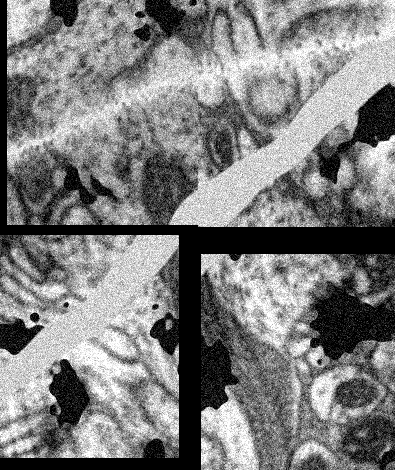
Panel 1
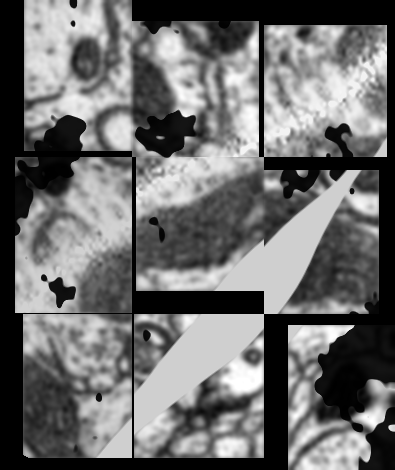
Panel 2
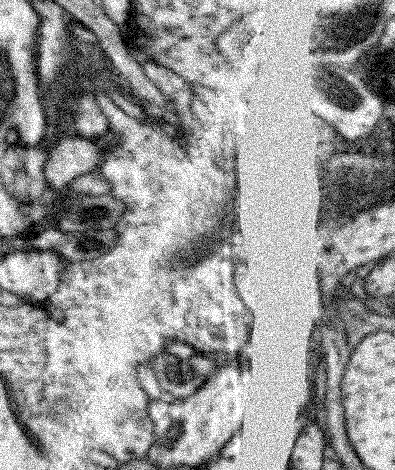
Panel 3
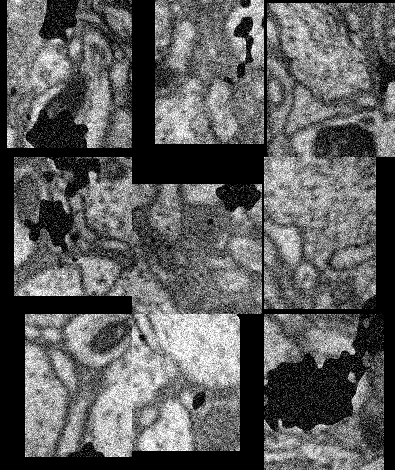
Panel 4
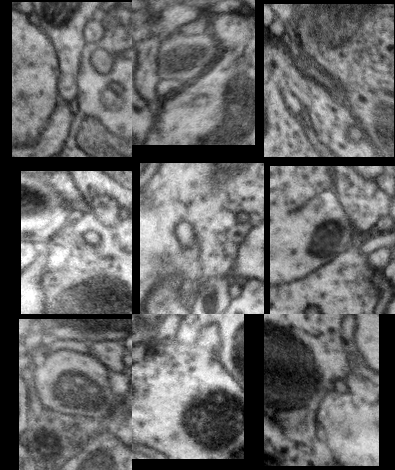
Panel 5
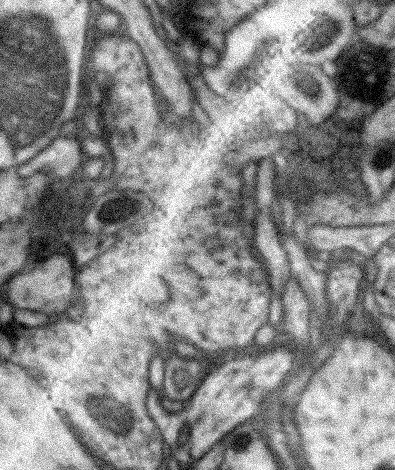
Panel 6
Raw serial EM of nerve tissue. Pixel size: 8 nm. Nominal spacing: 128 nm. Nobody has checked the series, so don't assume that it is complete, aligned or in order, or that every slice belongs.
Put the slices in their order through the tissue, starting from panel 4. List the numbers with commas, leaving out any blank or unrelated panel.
4, 6, 3, 1, 2, 5

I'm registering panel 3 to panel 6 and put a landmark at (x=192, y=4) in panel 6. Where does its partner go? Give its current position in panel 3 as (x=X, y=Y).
(x=152, y=20)

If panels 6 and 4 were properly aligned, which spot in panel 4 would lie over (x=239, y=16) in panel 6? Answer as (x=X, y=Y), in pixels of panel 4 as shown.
(x=106, y=132)

